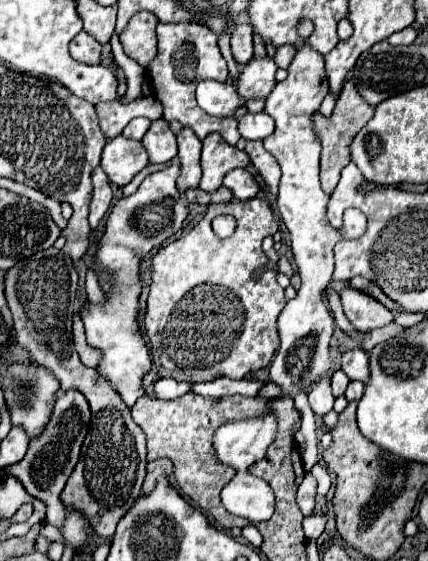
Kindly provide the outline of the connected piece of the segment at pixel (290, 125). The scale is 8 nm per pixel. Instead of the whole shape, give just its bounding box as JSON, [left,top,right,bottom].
[264,45,340,399]

